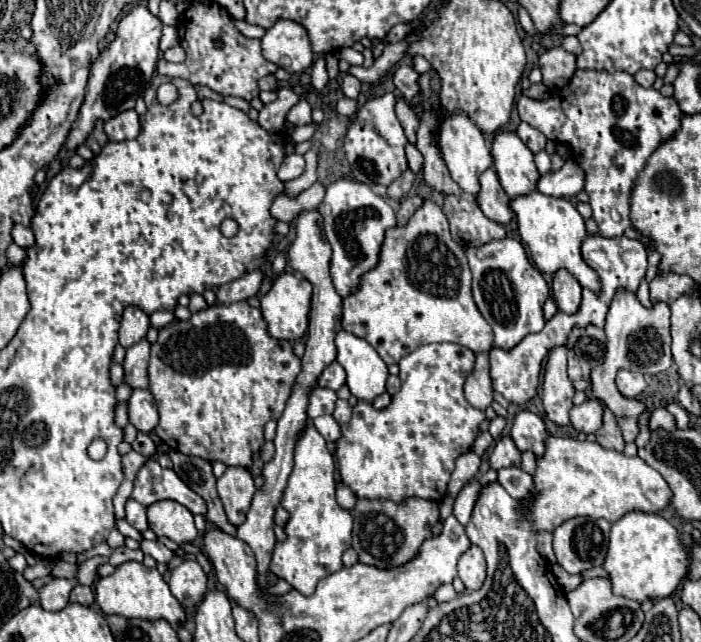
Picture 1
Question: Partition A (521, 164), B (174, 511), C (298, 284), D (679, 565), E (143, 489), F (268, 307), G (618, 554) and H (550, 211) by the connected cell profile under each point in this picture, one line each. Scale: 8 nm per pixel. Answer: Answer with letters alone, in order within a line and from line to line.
A
B
C F
D G
E
H

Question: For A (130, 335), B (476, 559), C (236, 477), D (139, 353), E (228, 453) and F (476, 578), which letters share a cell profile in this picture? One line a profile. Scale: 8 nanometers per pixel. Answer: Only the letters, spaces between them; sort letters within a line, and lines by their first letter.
A
B F
C
D
E

